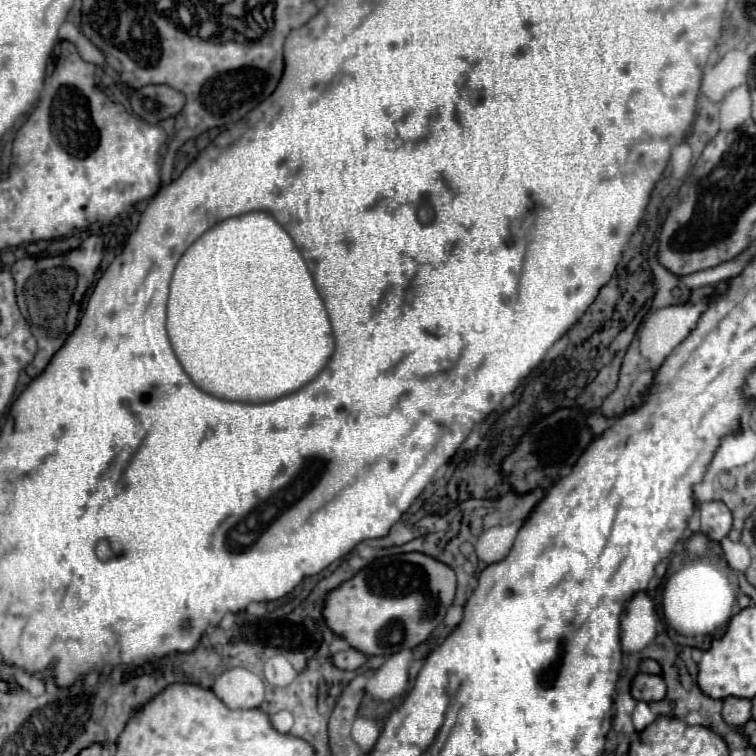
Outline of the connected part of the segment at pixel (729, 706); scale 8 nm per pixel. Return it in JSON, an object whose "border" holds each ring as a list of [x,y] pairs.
{"border":[[[725,698],[723,700],[723,720],[731,728],[741,728],[751,718],[751,700],[743,698]]]}

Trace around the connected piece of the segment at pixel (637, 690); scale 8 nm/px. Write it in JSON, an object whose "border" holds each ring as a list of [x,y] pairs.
{"border":[[[639,672],[631,680],[631,696],[635,700],[643,700],[643,702],[663,700],[665,698],[665,692],[667,692],[667,686],[665,686],[665,682],[663,682],[661,676]]]}

